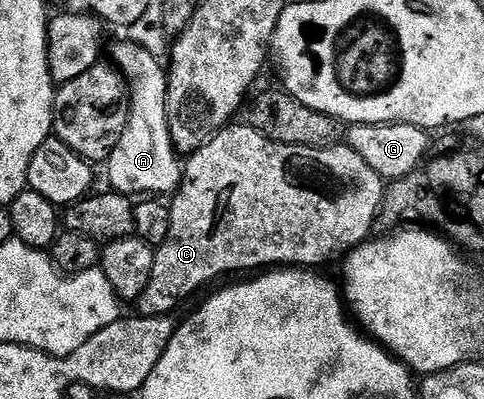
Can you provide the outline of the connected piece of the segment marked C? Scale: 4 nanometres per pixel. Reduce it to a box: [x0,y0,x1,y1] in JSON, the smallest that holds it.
[136,123,383,317]

